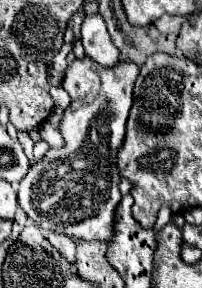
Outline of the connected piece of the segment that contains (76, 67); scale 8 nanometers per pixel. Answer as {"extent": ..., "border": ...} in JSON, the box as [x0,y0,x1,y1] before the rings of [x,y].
{"extent":[18,57,138,243],"border":[[[84,57],[68,65],[62,87],[70,95],[70,105],[68,109],[64,109],[64,115],[58,125],[58,131],[64,137],[64,147],[48,149],[42,161],[34,161],[18,187],[18,205],[24,209],[28,219],[34,221],[38,227],[80,241],[100,241],[100,243],[112,241],[114,211],[122,199],[122,193],[118,189],[122,177],[116,165],[116,155],[120,145],[124,143],[126,119],[132,107],[132,87],[136,77],[138,77],[138,65],[134,63],[120,61],[112,69],[104,69],[96,65],[96,61],[92,61],[90,57]]]}

